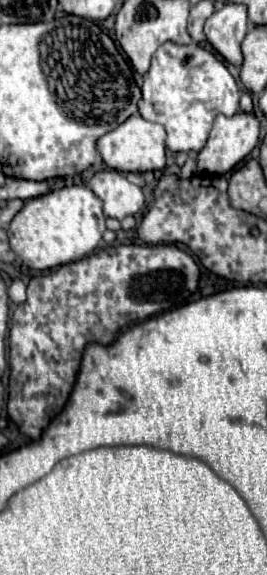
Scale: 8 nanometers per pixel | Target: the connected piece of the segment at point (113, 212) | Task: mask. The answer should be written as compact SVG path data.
M105 169L91 177L89 181L91 191L95 191L95 197L103 201L103 213L105 217L123 219L127 215L135 215L143 209L145 197L141 187L129 183L123 173Z

